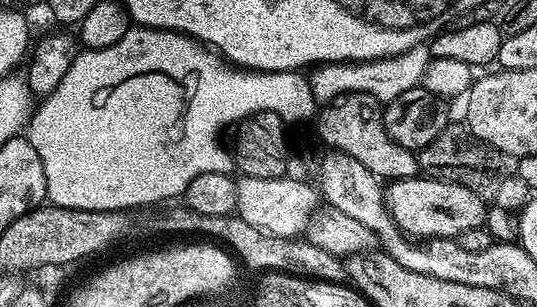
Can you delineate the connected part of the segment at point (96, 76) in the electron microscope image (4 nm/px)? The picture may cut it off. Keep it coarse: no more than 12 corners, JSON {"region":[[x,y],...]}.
{"region":[[175,30],[82,49],[27,137],[48,201],[232,175],[221,129],[312,119],[373,59],[238,68]]}

